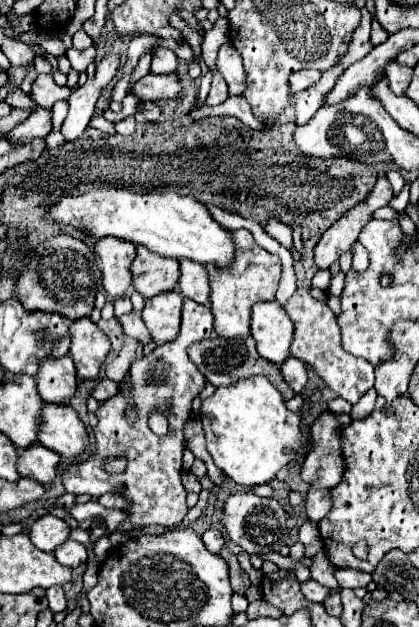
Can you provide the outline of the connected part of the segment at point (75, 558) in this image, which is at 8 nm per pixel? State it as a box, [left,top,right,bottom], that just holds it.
[54,540,88,568]

